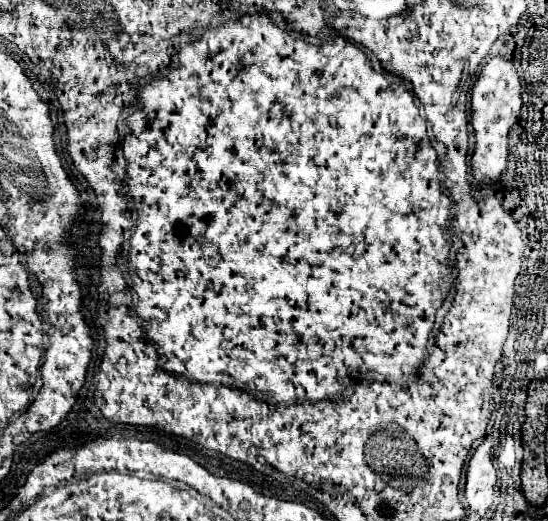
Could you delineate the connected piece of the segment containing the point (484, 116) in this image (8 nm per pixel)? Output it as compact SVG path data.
M495 56L491 58L477 76L477 82L471 90L471 124L475 128L475 152L471 158L473 176L479 184L493 184L501 180L501 174L507 166L507 134L509 128L519 120L521 110L521 82L513 68L513 62Z

